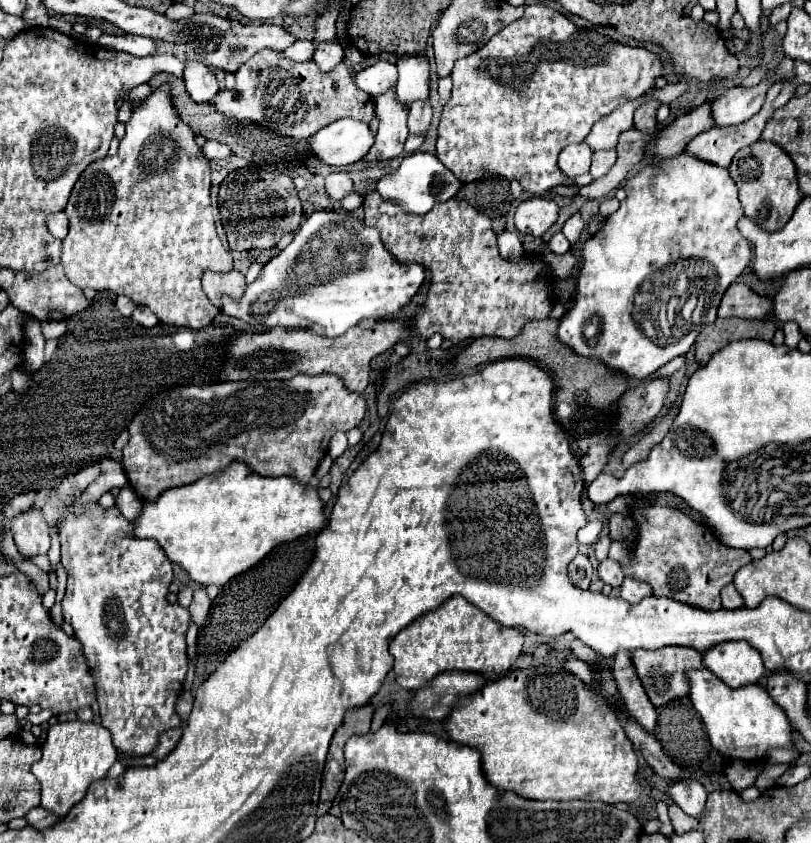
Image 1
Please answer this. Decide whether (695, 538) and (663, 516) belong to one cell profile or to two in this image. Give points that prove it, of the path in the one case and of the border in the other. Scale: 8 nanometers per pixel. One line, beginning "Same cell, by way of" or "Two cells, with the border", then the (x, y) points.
Same cell, by way of (674, 519)

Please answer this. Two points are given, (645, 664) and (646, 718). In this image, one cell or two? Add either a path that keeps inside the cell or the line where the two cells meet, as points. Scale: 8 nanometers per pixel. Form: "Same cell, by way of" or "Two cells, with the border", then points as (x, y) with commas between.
Two cells, with the border (631, 652), (632, 664), (635, 666), (637, 675), (651, 703), (656, 708)

